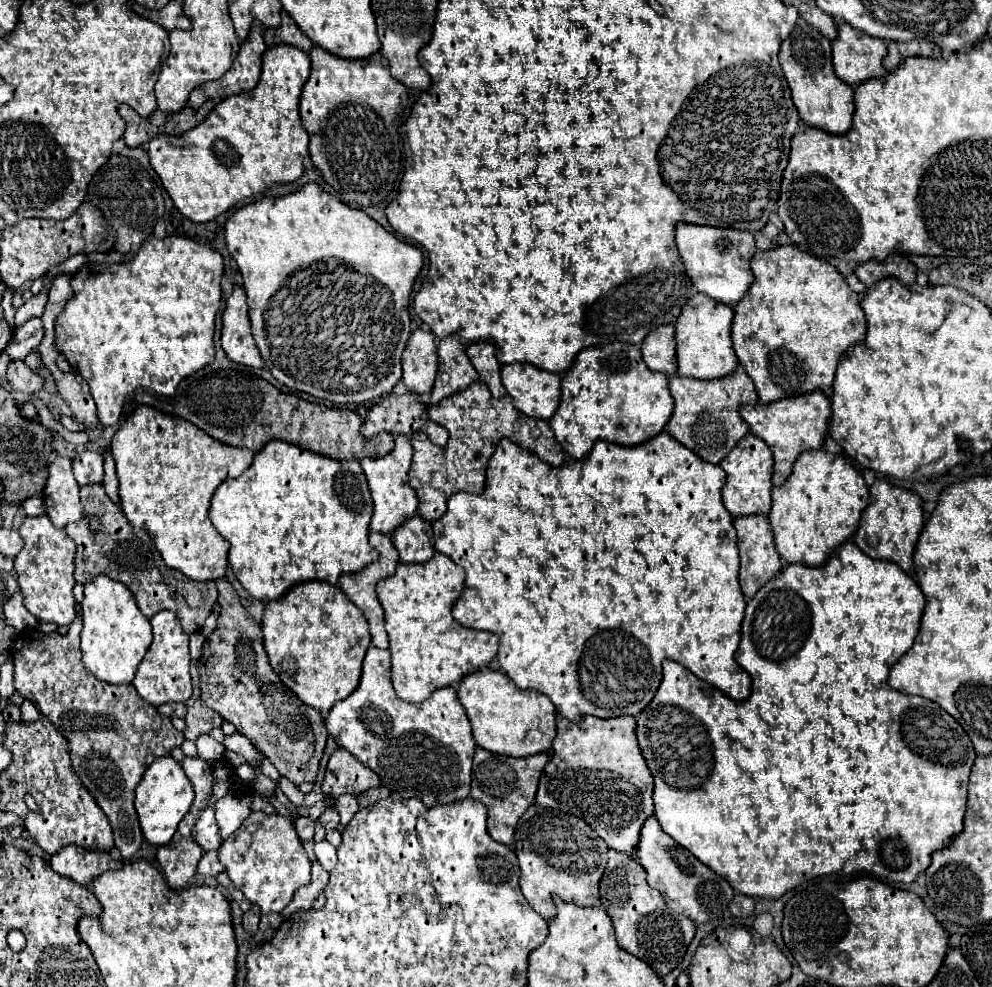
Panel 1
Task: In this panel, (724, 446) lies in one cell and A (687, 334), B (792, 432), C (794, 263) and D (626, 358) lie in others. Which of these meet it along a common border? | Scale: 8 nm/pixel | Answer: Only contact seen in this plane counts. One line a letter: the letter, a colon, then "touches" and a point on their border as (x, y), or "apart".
A: touches (706, 379)
B: touches (742, 417)
C: touches (752, 380)
D: touches (673, 403)

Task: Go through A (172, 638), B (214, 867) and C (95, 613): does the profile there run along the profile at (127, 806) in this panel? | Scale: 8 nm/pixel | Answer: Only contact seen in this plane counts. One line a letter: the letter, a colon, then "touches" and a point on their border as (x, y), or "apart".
A: touches (142, 696)
B: apart
C: touches (89, 669)

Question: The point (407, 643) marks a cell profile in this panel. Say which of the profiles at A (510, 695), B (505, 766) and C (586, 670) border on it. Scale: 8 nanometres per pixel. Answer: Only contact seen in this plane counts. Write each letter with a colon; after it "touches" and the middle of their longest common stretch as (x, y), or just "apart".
A: touches (469, 673)
B: apart
C: touches (458, 598)

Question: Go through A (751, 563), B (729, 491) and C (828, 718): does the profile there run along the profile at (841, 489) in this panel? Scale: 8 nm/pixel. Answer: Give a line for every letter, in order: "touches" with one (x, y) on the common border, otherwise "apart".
A: touches (773, 540)
B: touches (771, 500)
C: touches (824, 562)

